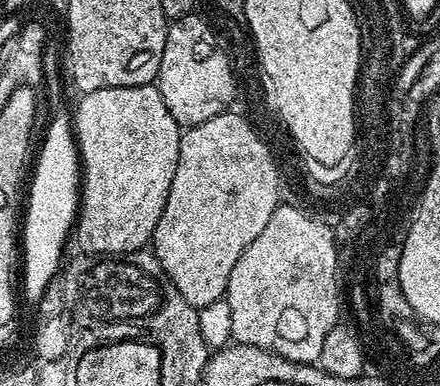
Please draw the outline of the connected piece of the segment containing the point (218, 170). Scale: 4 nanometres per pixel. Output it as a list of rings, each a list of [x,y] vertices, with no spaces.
[[[234,109],[212,117],[195,127],[182,131],[180,157],[176,161],[176,177],[172,177],[172,189],[168,189],[168,201],[164,213],[154,230],[152,250],[160,261],[164,273],[172,281],[174,288],[193,307],[212,305],[212,301],[226,294],[228,277],[236,269],[236,261],[260,237],[268,217],[280,206],[278,199],[278,173],[272,166],[272,147],[258,136],[258,131]]]

